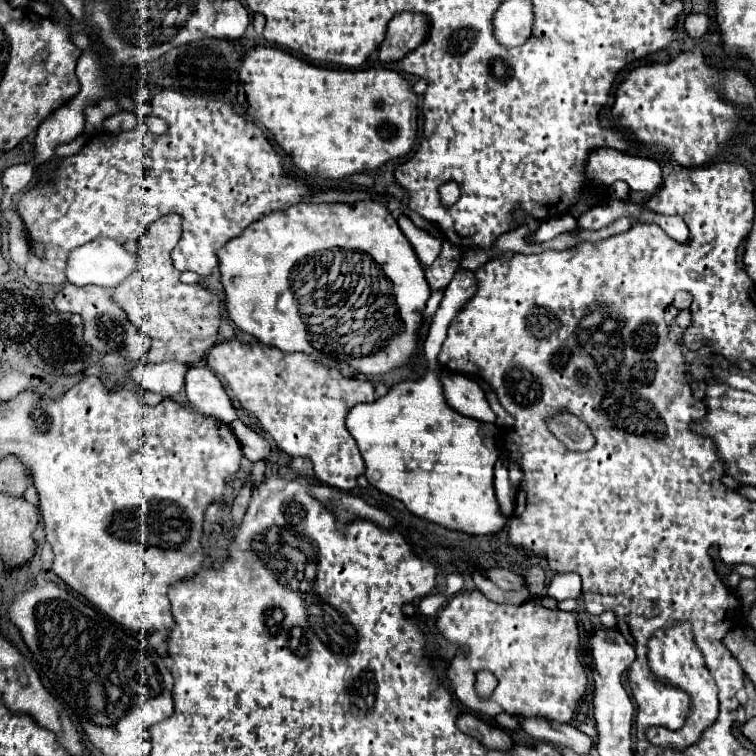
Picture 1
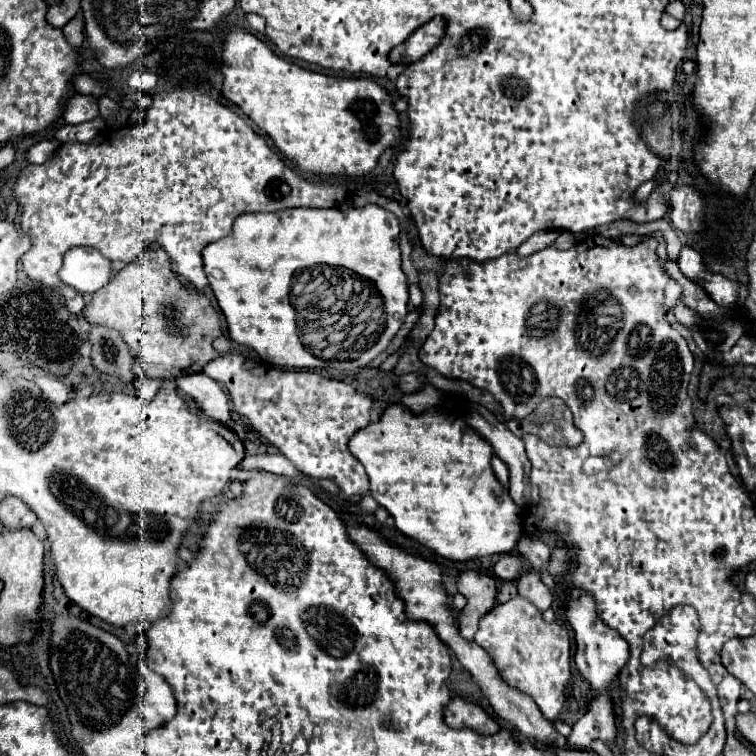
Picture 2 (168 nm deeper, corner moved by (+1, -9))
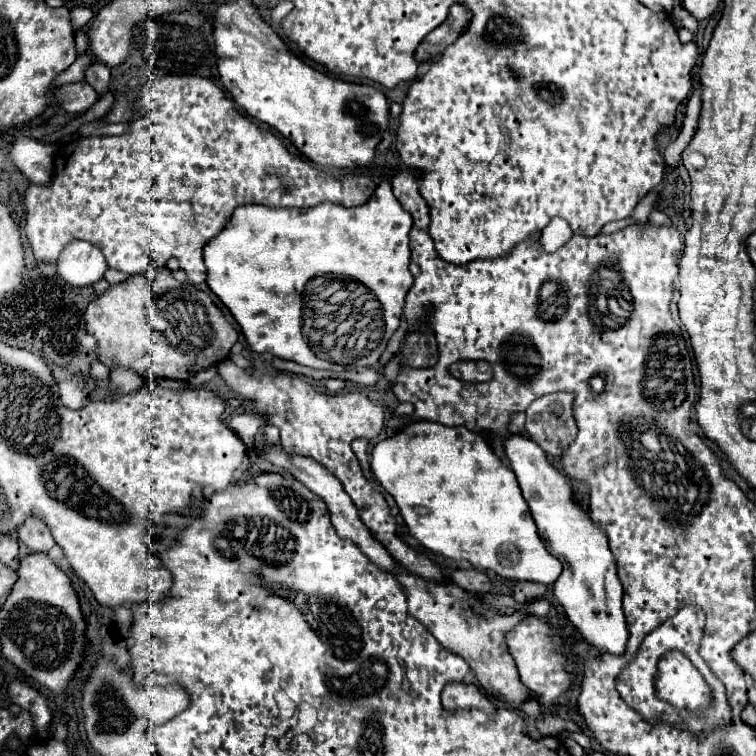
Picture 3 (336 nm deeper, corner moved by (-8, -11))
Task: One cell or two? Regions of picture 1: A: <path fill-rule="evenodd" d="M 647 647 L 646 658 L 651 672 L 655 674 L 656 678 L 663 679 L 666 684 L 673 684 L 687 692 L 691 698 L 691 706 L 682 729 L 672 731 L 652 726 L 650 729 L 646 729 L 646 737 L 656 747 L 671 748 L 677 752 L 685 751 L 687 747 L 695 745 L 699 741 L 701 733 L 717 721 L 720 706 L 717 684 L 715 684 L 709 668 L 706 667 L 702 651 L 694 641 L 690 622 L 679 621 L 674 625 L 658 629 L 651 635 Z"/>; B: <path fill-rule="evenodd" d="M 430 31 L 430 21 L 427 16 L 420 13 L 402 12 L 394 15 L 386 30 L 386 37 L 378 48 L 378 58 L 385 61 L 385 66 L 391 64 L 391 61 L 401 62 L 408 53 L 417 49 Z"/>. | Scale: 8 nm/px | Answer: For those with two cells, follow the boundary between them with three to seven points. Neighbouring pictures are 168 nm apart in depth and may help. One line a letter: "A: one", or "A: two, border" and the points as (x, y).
A: one
B: one

